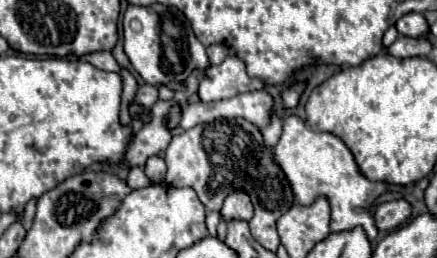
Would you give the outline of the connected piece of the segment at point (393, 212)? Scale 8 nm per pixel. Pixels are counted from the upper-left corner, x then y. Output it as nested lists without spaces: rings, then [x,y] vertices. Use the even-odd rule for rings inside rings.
[[[404,199],[386,201],[386,203],[378,205],[374,211],[376,229],[378,231],[392,231],[398,225],[402,225],[410,217],[410,213],[412,213],[412,207]]]

